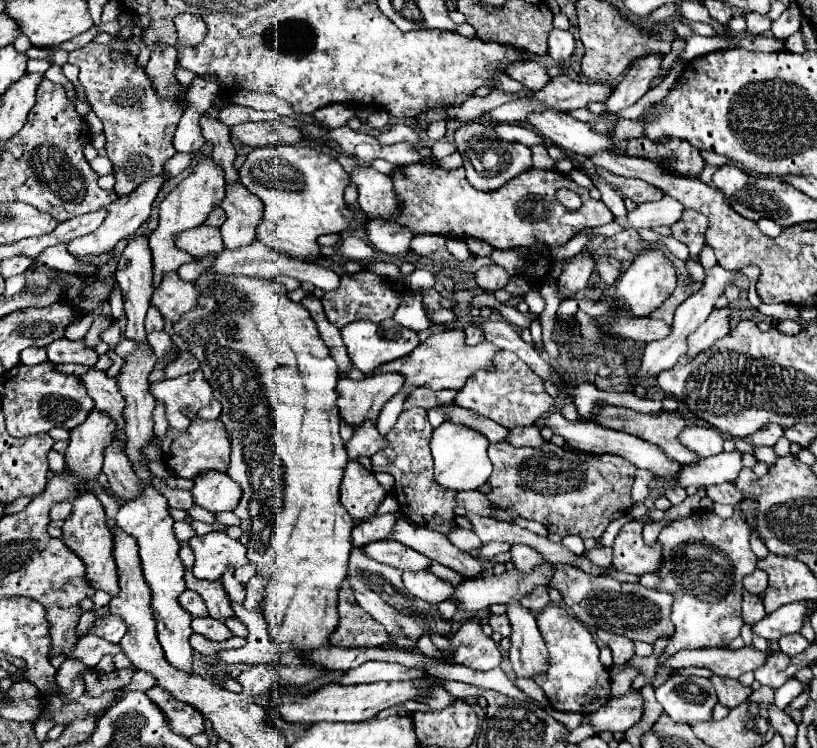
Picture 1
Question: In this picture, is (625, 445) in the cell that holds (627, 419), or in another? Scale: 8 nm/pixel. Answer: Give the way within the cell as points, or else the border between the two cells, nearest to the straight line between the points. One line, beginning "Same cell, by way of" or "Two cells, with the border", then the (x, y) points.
Two cells, with the border (592, 421), (599, 426), (612, 428), (613, 430), (642, 438), (658, 446), (671, 460), (676, 460), (682, 465)

